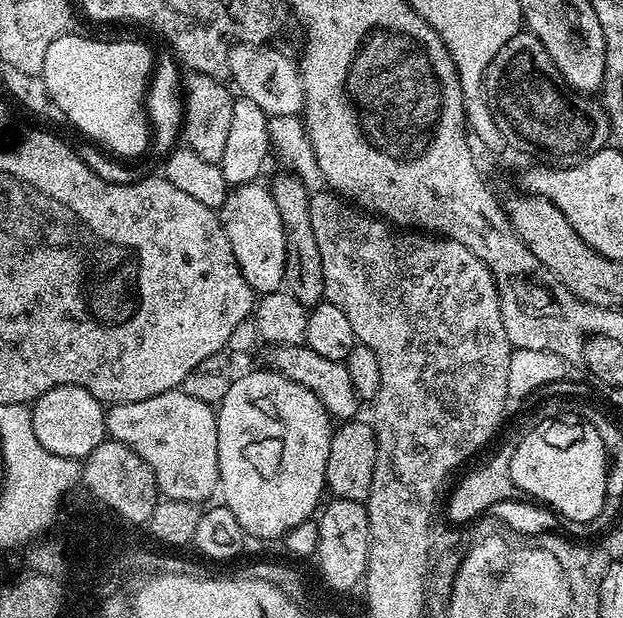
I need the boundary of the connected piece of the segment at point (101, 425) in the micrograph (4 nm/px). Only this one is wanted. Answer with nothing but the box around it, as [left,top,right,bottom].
[30,385,107,460]

